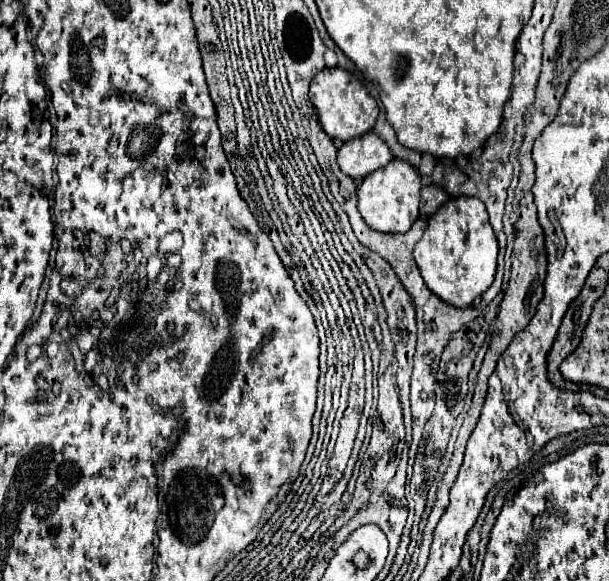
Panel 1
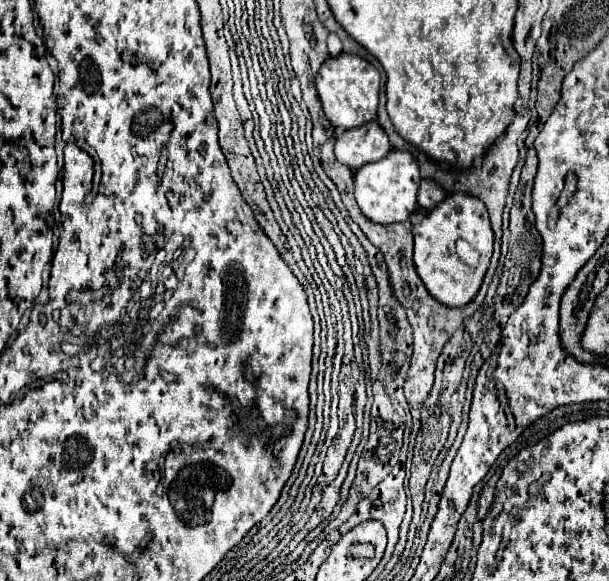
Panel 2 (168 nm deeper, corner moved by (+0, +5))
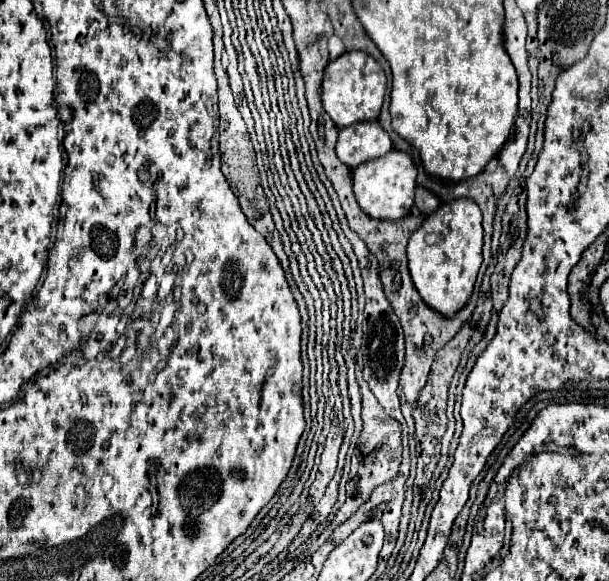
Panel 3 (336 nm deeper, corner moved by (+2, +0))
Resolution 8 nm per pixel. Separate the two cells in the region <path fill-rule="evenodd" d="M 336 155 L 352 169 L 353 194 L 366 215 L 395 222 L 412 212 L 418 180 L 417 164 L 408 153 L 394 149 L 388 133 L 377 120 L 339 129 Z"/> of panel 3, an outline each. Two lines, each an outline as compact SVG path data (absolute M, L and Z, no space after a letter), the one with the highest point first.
M377 120L354 123L339 129L336 155L352 170L360 163L382 157L394 149L388 133Z
M391 149L389 153L372 161L360 163L352 170L353 194L359 207L377 220L398 221L408 216L414 206L414 194L418 180L417 164L408 153Z

